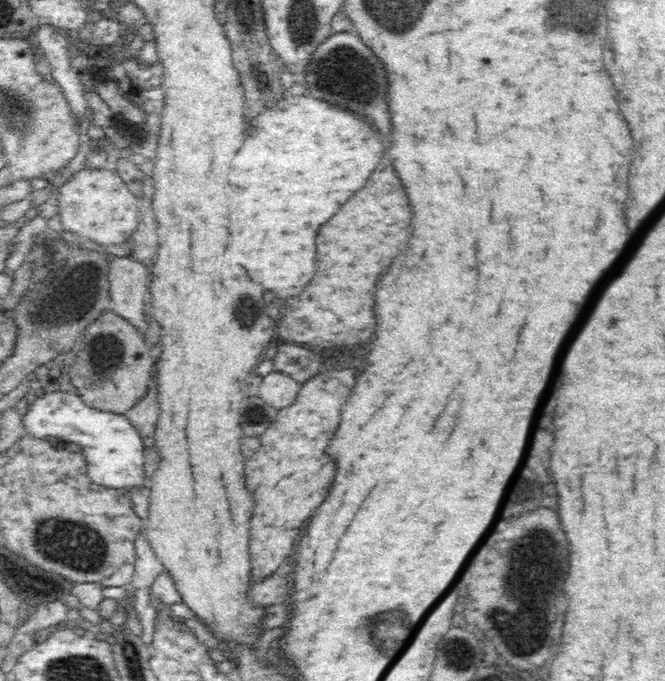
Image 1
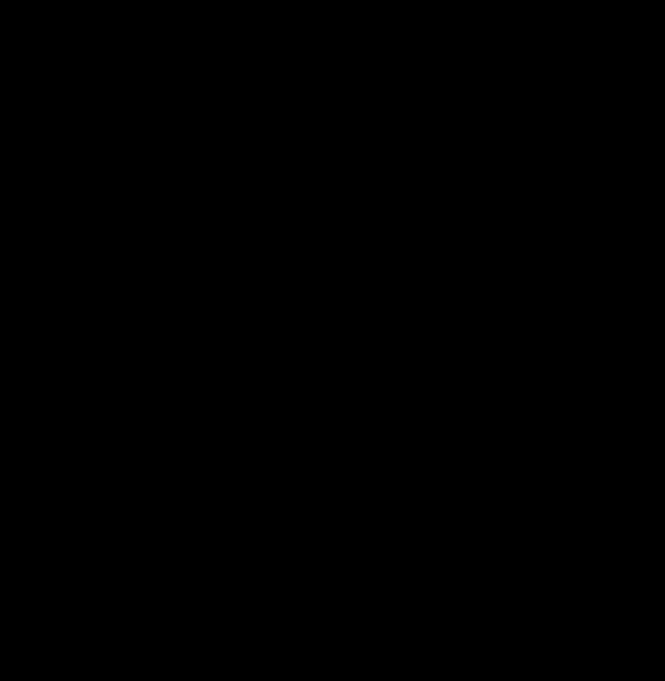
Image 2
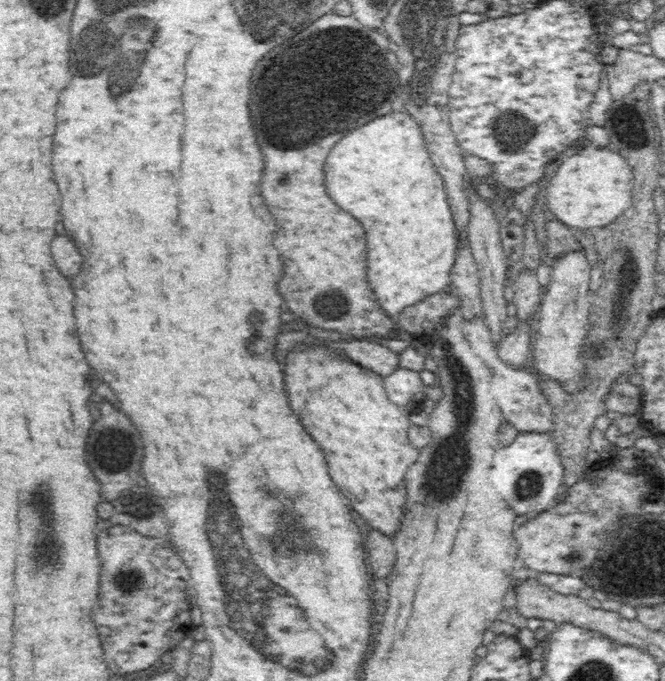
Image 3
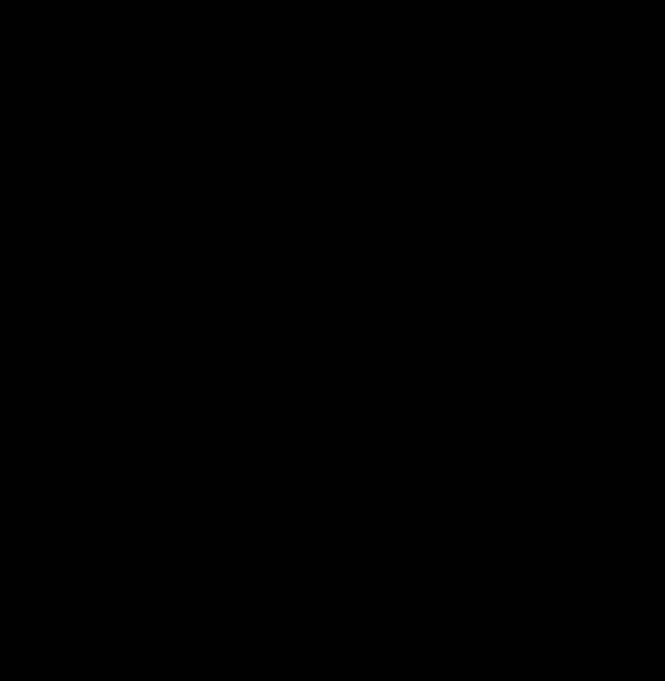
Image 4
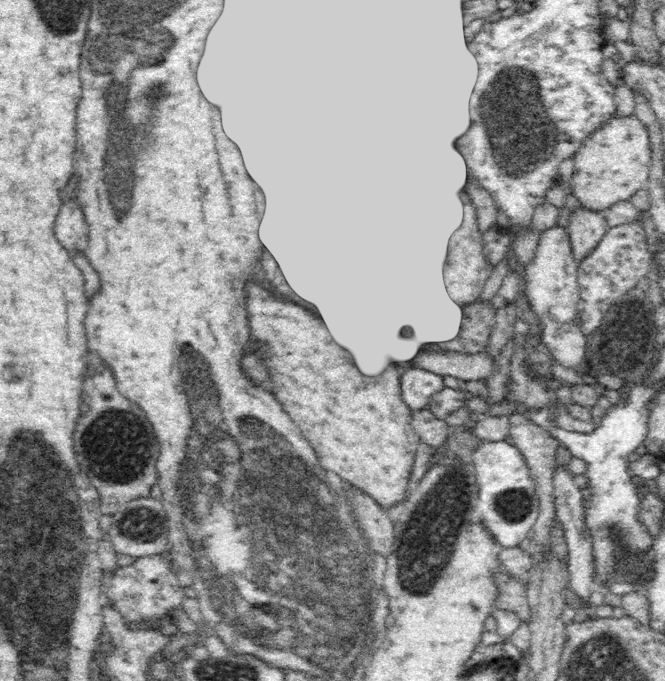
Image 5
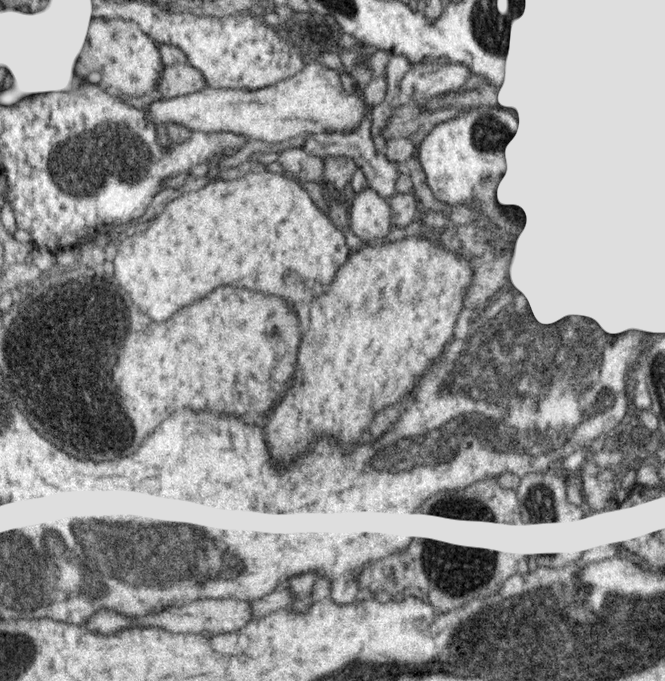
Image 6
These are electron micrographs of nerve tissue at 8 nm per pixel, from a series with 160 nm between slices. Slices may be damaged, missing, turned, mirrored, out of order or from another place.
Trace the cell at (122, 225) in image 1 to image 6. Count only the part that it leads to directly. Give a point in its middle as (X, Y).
(114, 52)

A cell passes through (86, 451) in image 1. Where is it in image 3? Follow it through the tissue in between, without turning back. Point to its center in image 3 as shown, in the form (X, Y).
(529, 475)

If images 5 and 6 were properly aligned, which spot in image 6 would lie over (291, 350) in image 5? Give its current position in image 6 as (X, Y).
(345, 369)

